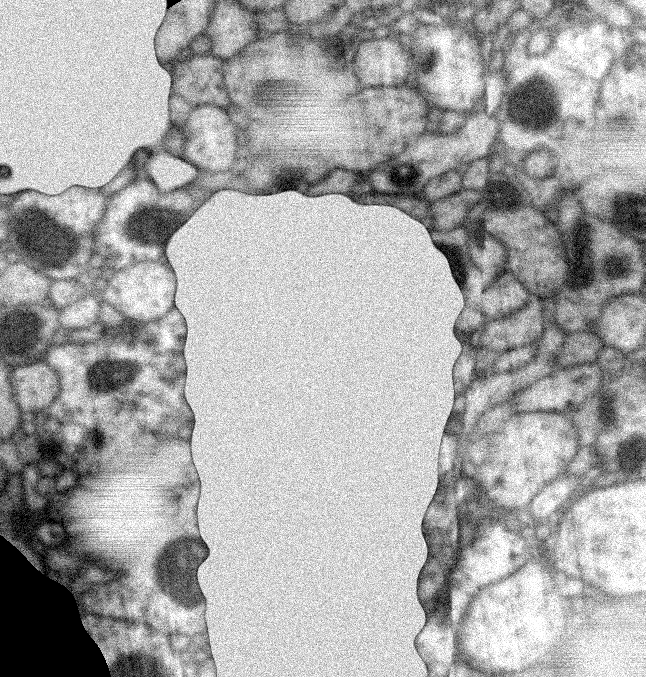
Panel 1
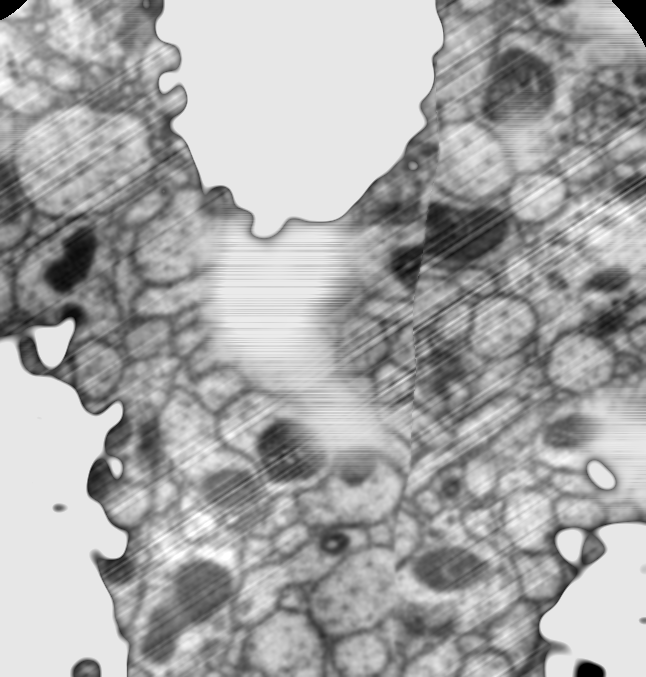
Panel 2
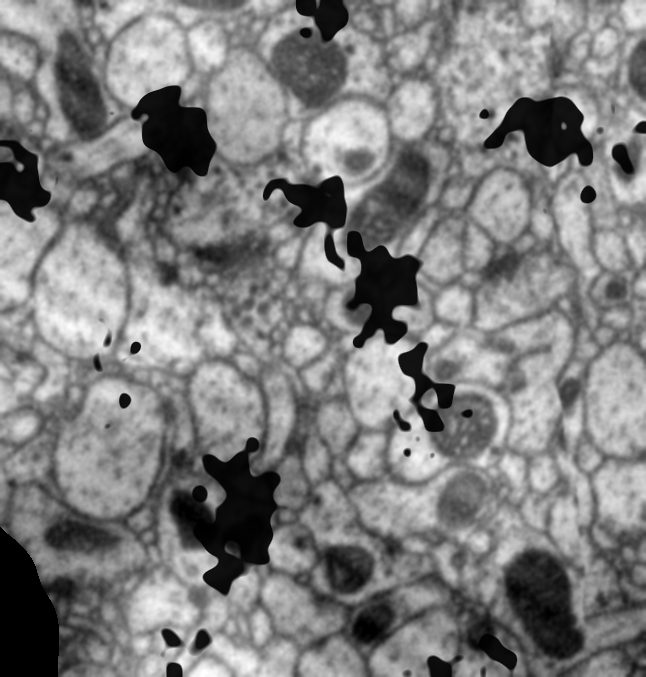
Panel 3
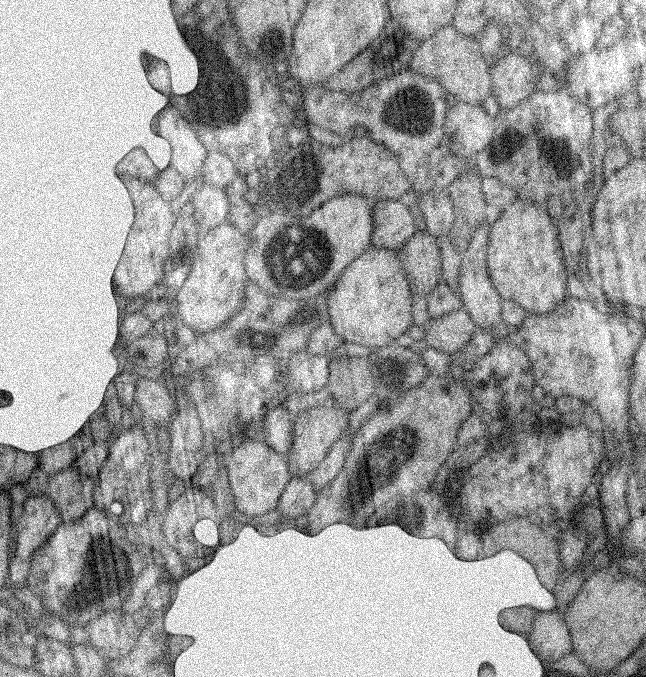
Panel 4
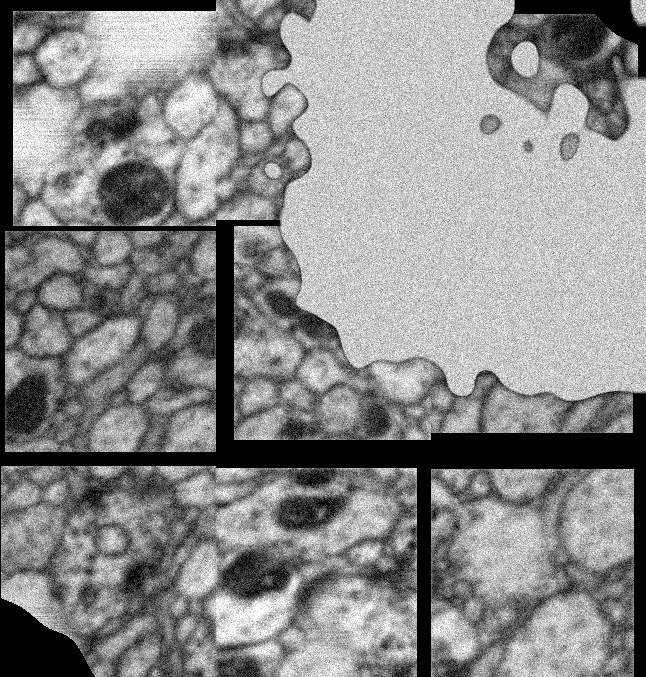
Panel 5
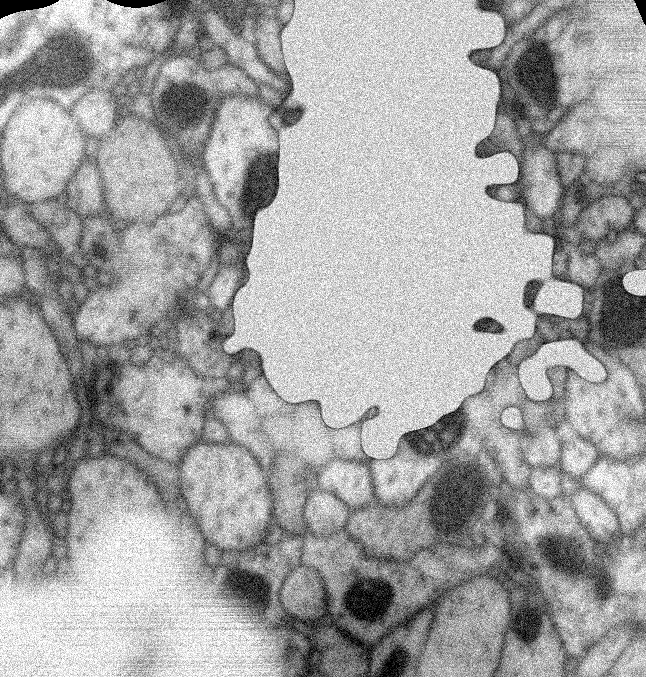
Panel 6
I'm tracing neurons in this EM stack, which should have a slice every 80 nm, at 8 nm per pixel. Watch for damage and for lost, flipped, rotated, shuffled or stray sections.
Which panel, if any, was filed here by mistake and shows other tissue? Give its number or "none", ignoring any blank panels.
none

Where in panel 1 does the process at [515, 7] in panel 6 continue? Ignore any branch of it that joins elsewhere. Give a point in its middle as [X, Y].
[19, 284]

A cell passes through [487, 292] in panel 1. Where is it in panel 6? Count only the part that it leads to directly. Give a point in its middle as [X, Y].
[353, 481]

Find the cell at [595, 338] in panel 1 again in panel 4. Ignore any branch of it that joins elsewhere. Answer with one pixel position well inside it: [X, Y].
[469, 208]

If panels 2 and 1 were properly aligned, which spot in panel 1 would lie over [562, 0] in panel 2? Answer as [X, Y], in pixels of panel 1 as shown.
[135, 653]

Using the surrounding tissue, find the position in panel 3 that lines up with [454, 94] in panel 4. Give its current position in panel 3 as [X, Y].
[300, 586]

